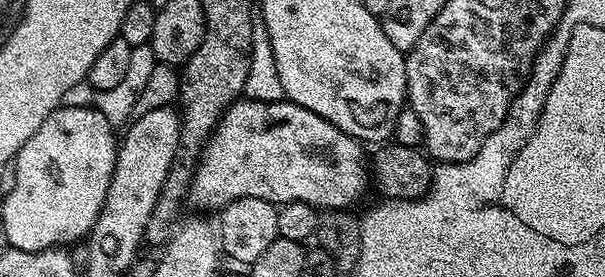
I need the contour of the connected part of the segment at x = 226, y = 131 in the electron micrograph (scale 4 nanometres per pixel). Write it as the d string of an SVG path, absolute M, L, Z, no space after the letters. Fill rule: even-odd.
M242 97L223 112L221 120L217 122L216 129L213 130L213 134L206 141L205 148L201 150L201 154L195 163L195 170L191 176L187 199L190 204L193 202L197 207L214 207L214 209L226 207L231 201L242 199L243 197L259 197L263 201L274 205L306 203L318 209L328 209L331 211L353 209L356 208L356 203L364 197L365 190L371 187L371 171L367 166L367 151L365 155L365 151L361 147L364 146L358 140L352 139L347 133L343 133L335 125L331 125L331 121L311 113L311 109L303 109L303 105L288 101L268 103L267 101L255 101L254 99Z

